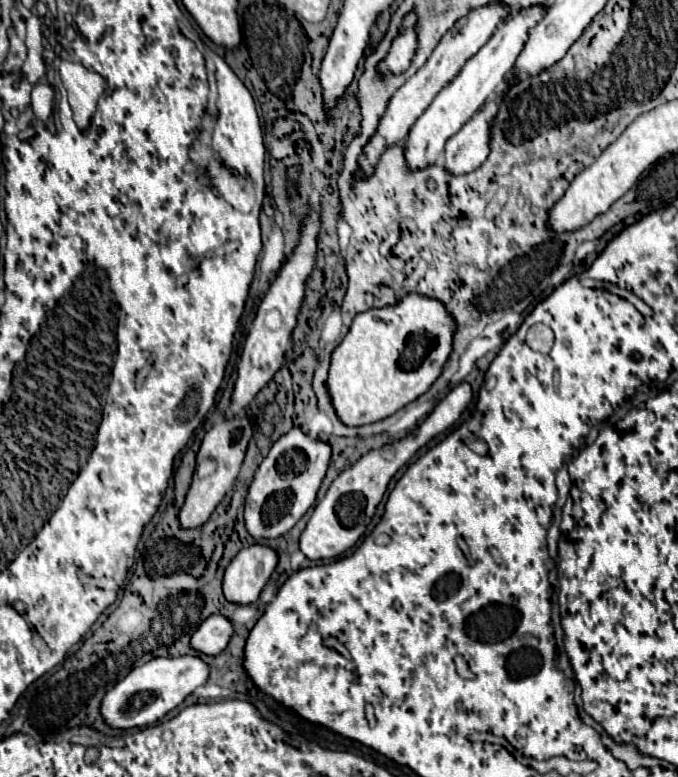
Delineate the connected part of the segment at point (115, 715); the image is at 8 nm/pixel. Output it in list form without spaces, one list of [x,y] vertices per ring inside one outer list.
[[[197,656],[183,658],[153,658],[147,664],[133,668],[119,684],[115,684],[101,700],[101,718],[115,730],[153,726],[169,710],[179,706],[187,694],[207,682],[209,668]]]

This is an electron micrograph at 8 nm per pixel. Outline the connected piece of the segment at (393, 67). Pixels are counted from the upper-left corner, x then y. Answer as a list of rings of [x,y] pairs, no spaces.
[[[415,10],[407,12],[403,16],[403,26],[399,30],[399,34],[393,38],[389,52],[385,54],[385,58],[375,66],[377,74],[383,76],[399,76],[403,72],[407,72],[407,68],[413,62],[413,56],[417,54],[417,22],[419,16]]]

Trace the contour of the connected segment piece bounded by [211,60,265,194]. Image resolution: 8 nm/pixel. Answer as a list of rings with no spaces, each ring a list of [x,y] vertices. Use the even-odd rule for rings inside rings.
[[[223,60],[217,64],[217,80],[219,80],[219,102],[217,102],[219,116],[217,116],[215,126],[213,126],[215,132],[213,132],[213,138],[211,138],[211,148],[235,172],[255,178],[257,192],[263,194],[265,146],[263,146],[263,130],[261,130],[261,124],[259,124],[259,116],[257,116],[253,96]]]

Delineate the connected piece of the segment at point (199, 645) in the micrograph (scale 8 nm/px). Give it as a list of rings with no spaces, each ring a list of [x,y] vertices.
[[[213,614],[207,620],[203,620],[197,628],[197,632],[191,636],[191,648],[205,656],[217,656],[225,650],[229,638],[233,634],[233,626],[225,616]]]

